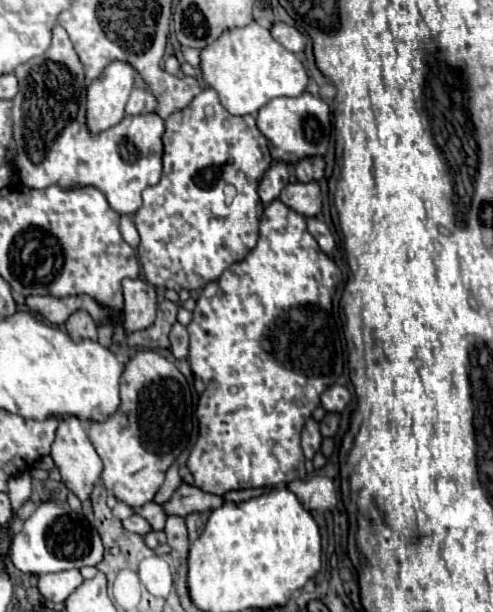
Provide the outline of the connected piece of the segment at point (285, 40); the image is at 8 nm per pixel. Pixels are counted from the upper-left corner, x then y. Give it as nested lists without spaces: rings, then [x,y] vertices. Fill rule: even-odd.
[[[275,22],[271,26],[271,36],[291,52],[301,52],[305,48],[305,36],[285,22]]]

